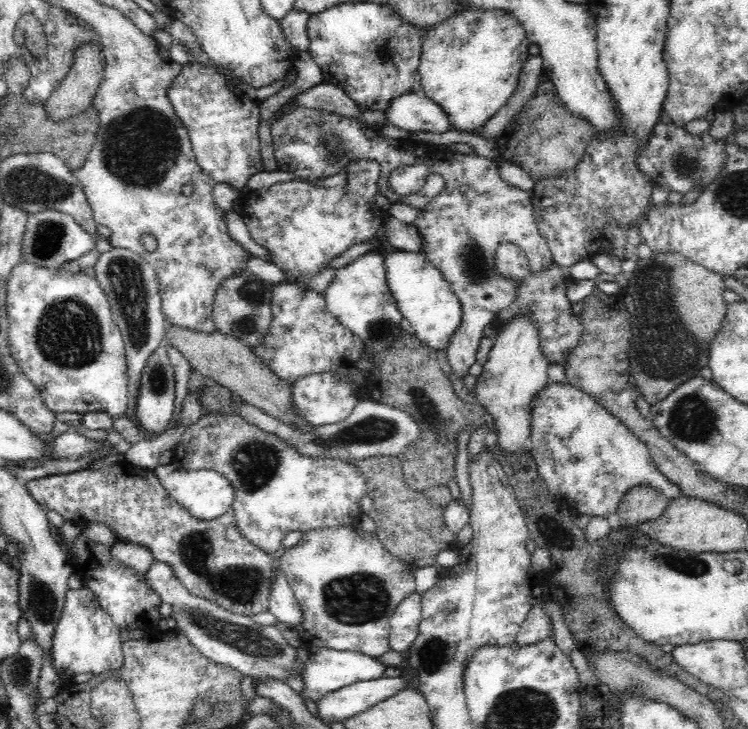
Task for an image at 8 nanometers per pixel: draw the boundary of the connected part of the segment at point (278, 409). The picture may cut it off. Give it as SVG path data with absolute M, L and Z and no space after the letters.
M170 325L166 329L164 339L164 342L181 351L191 368L204 377L214 378L216 382L230 389L244 402L262 409L267 415L282 421L283 424L290 425L295 430L301 430L301 432L316 430L312 422L296 411L292 399L292 383L288 379L278 378L273 373L272 367L262 362L246 342L222 334L218 329L213 333L199 333L196 330L183 329L176 325Z

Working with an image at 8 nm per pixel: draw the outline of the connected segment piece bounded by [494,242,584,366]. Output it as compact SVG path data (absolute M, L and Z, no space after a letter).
M503 242L498 245L494 254L494 268L499 276L515 282L515 297L498 314L494 325L497 329L510 325L517 317L528 317L539 336L539 348L550 363L561 363L565 366L568 356L576 350L584 338L584 325L582 316L574 316L572 303L566 297L568 285L574 281L566 268L556 262L550 263L537 271L532 271L527 254L517 245L511 242Z

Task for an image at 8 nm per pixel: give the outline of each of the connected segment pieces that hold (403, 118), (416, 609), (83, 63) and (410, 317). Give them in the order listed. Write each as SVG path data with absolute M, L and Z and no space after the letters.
M420 91L407 92L392 99L385 111L388 124L407 131L448 132L452 129L443 109Z
M414 592L404 598L389 618L389 645L392 651L409 652L419 633L422 620L423 597Z
M88 42L82 44L77 50L76 60L69 74L66 74L65 80L45 101L46 113L52 121L68 121L69 118L80 116L86 110L93 106L98 87L103 82L105 76L105 57L101 51L101 44L97 42Z
M398 250L385 256L387 285L405 324L416 338L432 349L446 349L462 322L462 305L450 283L422 252Z

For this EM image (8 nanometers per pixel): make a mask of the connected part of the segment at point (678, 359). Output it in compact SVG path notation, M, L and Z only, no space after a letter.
M654 253L651 257L639 257L636 269L623 289L632 296L635 315L631 316L630 327L630 372L632 380L639 386L644 400L652 405L664 400L682 382L698 376L700 368L709 361L709 346L720 332L722 322L728 317L728 303L724 300L722 275L713 273L705 266L689 258L672 253Z

